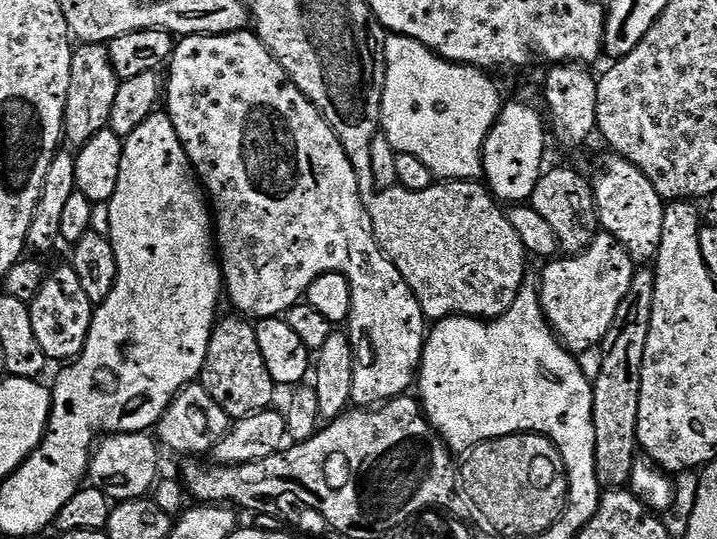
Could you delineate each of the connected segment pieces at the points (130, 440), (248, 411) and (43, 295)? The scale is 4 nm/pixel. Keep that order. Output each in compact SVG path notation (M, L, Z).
M148 432L108 434L91 453L88 476L95 487L101 488L108 495L109 500L143 500L155 488L161 475L160 456L156 453L157 441L152 441L150 437Z
M231 315L225 320L223 317L212 329L198 383L228 417L253 416L256 412L273 407L272 399L278 392L278 385L270 378L270 370L266 370L266 361L262 359L262 349L258 347L255 327L244 321L247 319Z
M72 267L56 268L53 272L51 269L38 294L30 302L30 307L38 346L42 346L49 361L71 362L84 351L92 325L94 305L90 298L86 298L85 292L82 291L82 282L78 282L78 274L74 274Z

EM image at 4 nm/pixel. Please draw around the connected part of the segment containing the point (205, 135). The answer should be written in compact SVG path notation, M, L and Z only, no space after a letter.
M245 30L242 32L235 32L234 34L226 34L225 36L186 36L183 37L175 45L175 49L171 55L170 63L167 65L166 70L168 70L168 80L166 76L166 104L168 100L168 109L166 109L166 115L169 120L172 121L174 130L178 134L178 138L182 142L182 146L186 150L188 155L188 160L192 163L192 167L203 187L206 189L207 199L210 201L210 212L214 217L214 240L218 245L218 260L222 265L222 280L226 285L226 296L232 299L232 304L237 313L248 314L244 312L253 312L256 315L256 318L276 318L281 314L287 313L288 309L292 308L296 304L301 303L302 297L307 293L307 290L310 285L312 285L315 280L322 275L323 272L340 272L346 279L348 279L348 284L352 287L352 315L350 317L350 325L352 324L351 335L354 337L354 355L352 357L352 398L351 403L353 405L359 406L361 409L368 410L373 406L383 406L388 403L390 400L396 399L398 396L403 396L409 391L408 387L413 387L414 377L417 375L419 366L420 366L420 357L424 354L424 342L426 339L426 317L424 311L420 309L420 303L416 301L416 295L412 292L412 288L407 282L402 278L402 274L398 269L393 266L392 261L388 259L384 254L384 249L381 248L378 241L376 241L376 236L372 232L372 223L368 217L367 210L364 209L364 204L360 200L360 191L358 190L358 178L354 174L354 166L350 166L350 158L346 158L346 150L342 146L342 142L334 134L334 130L330 125L324 121L324 115L317 110L317 108L312 105L312 103L299 92L288 79L288 73L285 72L282 65L272 57L272 51L267 48L260 41L259 36L253 34L251 31Z

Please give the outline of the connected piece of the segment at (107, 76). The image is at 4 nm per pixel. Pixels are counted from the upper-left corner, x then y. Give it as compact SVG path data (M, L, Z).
M81 43L73 51L70 70L70 90L64 111L63 139L75 146L82 146L94 138L94 134L108 128L110 110L114 106L114 94L118 94L121 78L112 65L109 49L102 44Z

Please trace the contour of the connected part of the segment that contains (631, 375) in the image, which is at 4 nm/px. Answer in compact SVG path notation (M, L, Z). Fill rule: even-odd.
M644 266L633 271L630 290L614 314L607 339L612 345L602 358L602 370L592 384L592 421L596 439L596 473L601 489L624 490L632 483L632 472L638 463L638 402L642 394L642 362L646 358L646 338L654 310L656 274Z

